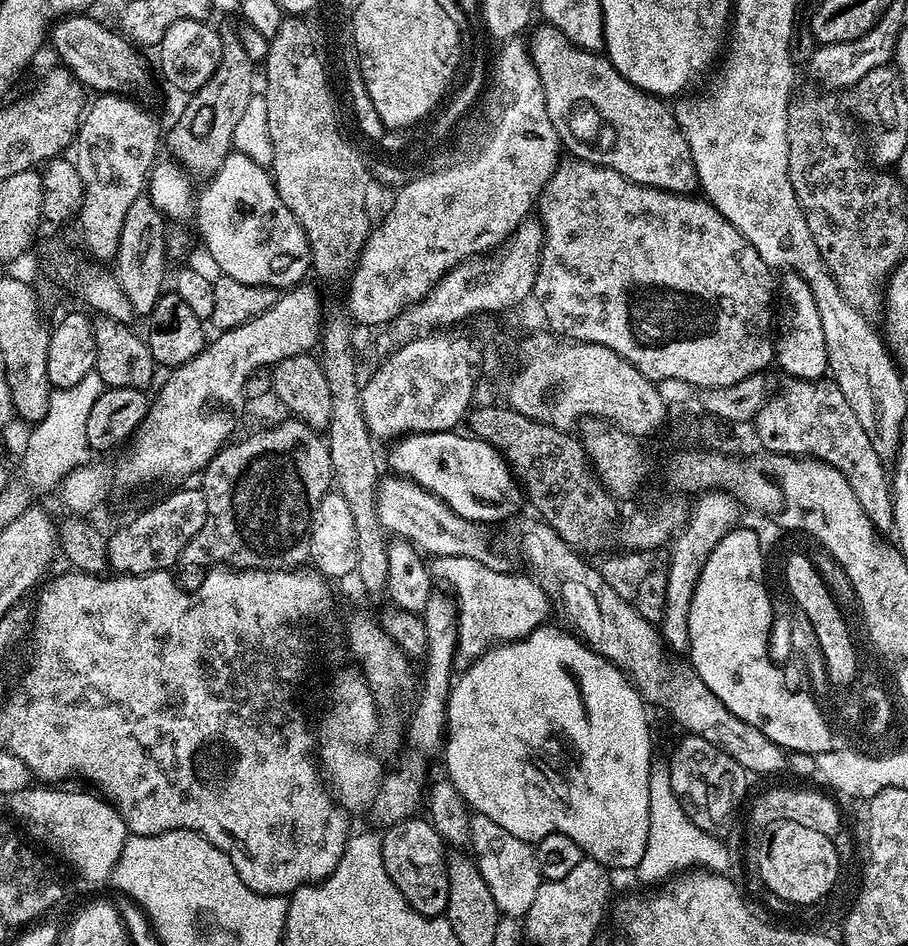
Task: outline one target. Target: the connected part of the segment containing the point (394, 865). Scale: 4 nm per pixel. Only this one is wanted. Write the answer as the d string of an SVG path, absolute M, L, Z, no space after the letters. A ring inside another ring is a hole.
M409 818L387 825L383 829L380 845L386 874L390 874L390 882L398 886L408 905L423 916L444 916L448 911L446 845L432 823L424 818Z

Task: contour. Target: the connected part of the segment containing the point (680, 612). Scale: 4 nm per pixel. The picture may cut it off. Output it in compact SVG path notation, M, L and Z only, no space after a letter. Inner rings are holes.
M708 490L697 495L695 500L696 505L691 505L687 520L671 541L672 553L667 553L666 556L668 562L666 610L664 617L660 619L658 631L664 637L665 645L673 653L683 653L687 649L690 598L694 594L694 586L698 582L700 571L710 554L710 550L714 550L714 546L718 546L718 542L722 540L724 535L741 523L741 505L731 494L723 490Z

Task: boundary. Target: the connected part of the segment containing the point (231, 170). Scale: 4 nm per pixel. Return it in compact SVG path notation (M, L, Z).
M233 150L205 184L196 200L196 228L223 275L281 290L291 289L307 277L312 255L308 235L282 202L267 167Z

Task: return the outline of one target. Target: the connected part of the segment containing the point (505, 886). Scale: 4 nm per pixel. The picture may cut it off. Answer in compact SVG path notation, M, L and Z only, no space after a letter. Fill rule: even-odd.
M474 822L470 832L471 855L482 878L486 878L486 886L490 886L490 894L494 894L498 910L505 917L523 918L530 906L534 906L534 898L542 883L535 847L529 841L510 834L510 830L502 830L502 826L491 822Z

